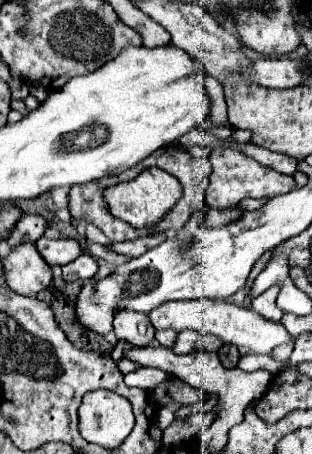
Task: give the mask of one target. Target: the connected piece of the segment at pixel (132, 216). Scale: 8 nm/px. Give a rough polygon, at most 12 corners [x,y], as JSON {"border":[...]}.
{"border":[[160,167],[106,187],[104,201],[132,229],[152,229],[181,184]]}

